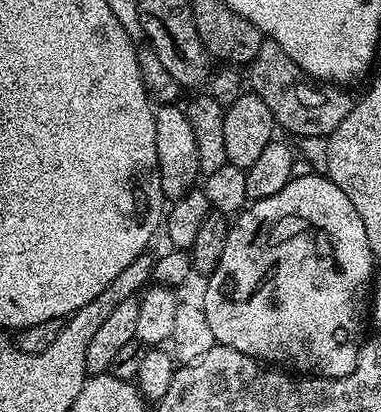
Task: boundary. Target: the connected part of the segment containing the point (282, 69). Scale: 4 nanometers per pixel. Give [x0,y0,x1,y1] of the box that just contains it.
[247,39,355,139]

